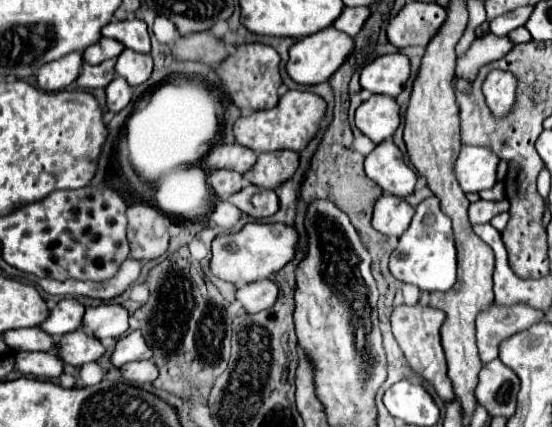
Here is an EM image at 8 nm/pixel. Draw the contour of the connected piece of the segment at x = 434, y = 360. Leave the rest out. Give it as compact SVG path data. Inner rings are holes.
M399 305L393 315L391 315L391 325L393 325L393 335L401 347L401 351L405 353L405 359L409 363L409 367L421 375L423 379L427 379L437 395L449 403L449 401L455 401L455 393L453 393L453 387L451 387L451 381L447 377L447 365L445 365L445 355L443 355L443 347L441 347L441 335L439 335L439 329L443 325L443 319L445 315L439 311L439 309L433 309L429 305Z

